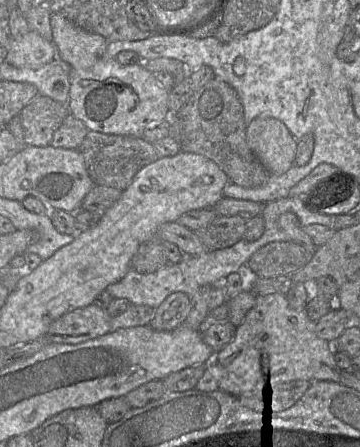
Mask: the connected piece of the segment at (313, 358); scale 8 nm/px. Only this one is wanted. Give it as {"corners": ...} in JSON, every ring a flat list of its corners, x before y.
{"corners":[[284,294,257,296,254,307,236,327,234,338,222,349,215,351,217,361,217,381,220,391,232,396,267,394,298,380,338,381,340,372,335,362,333,343,317,336,316,322,311,321,305,311,297,311,289,306]]}

